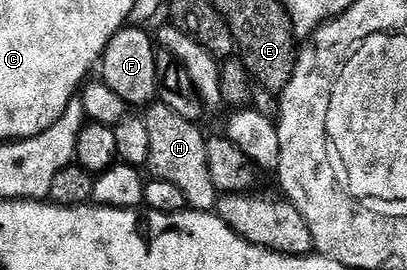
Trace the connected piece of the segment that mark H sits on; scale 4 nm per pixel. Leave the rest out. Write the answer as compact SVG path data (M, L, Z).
M152 104L143 111L143 129L148 129L148 162L152 165L152 174L158 178L166 178L182 188L182 196L186 196L188 206L194 210L215 211L218 191L211 179L210 164L207 163L208 138L188 118L183 118L172 106L156 106Z

